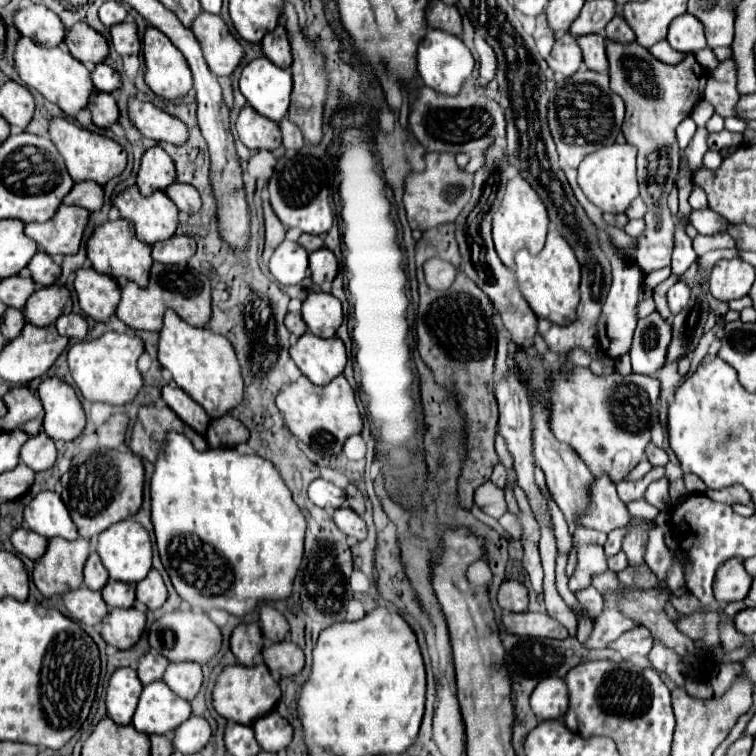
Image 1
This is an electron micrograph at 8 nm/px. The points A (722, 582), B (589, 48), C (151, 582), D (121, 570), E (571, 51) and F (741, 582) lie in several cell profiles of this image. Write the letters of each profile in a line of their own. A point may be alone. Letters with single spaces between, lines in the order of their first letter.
A F
B
C
D
E

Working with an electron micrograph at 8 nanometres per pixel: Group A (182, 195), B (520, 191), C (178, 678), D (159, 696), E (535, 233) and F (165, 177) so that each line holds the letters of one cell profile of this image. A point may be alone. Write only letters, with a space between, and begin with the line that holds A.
A
B E
C
D
F

